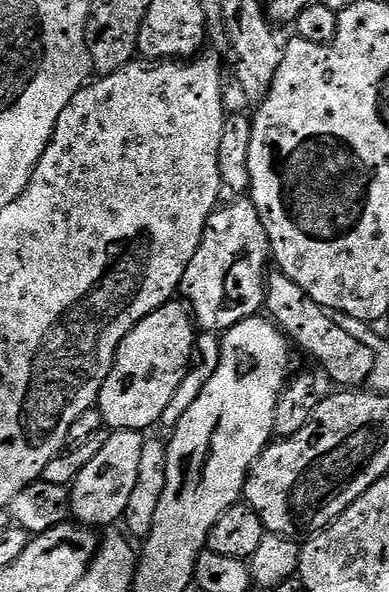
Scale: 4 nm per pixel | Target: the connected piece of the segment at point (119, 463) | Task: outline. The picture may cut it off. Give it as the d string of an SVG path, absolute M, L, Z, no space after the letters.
M112 430L107 436L101 453L81 469L81 473L70 484L71 514L78 522L102 529L106 523L115 523L127 514L129 497L137 486L137 473L141 473L141 453L144 436L138 431Z

